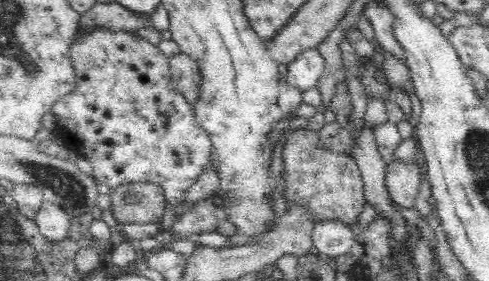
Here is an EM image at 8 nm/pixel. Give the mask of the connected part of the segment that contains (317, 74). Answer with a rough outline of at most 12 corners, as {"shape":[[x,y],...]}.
{"shape":[[317,47],[286,65],[286,81],[303,92],[317,87],[325,60]]}

